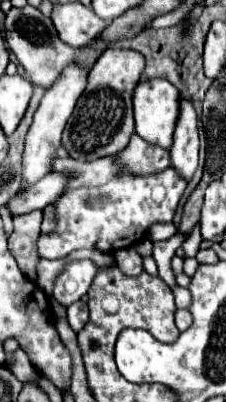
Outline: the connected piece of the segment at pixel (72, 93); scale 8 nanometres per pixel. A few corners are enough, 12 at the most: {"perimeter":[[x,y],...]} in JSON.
{"perimeter":[[72,61],[44,93],[24,149],[28,187],[50,173],[60,135],[88,83]]}

